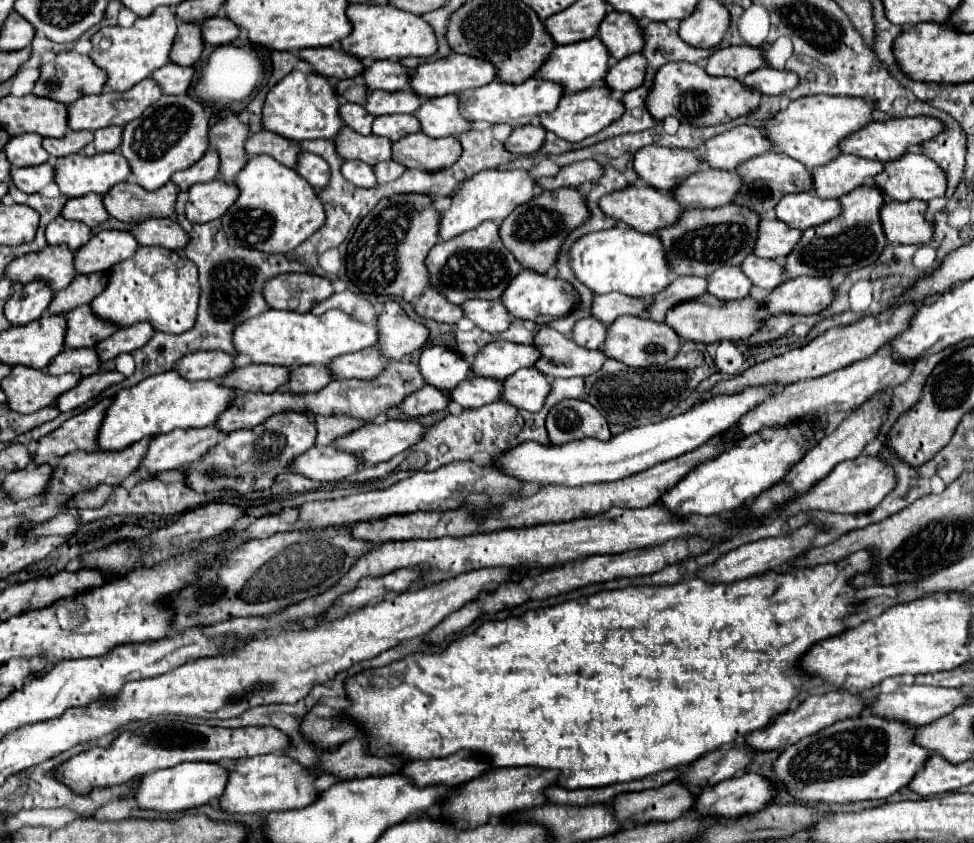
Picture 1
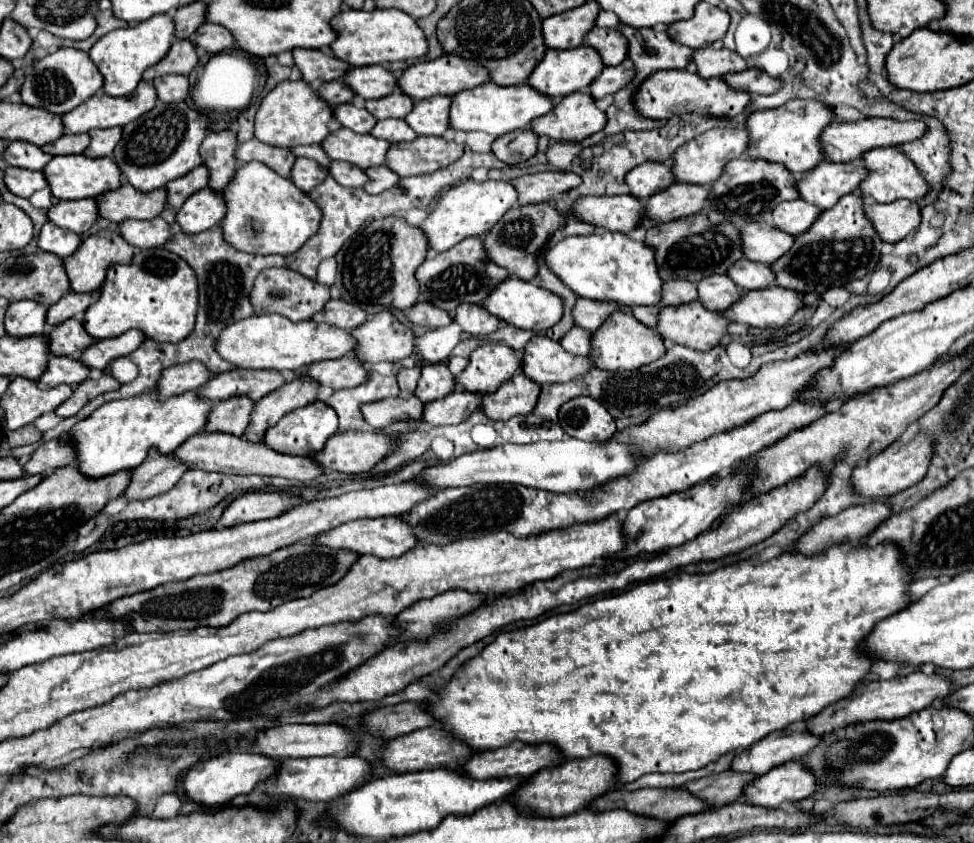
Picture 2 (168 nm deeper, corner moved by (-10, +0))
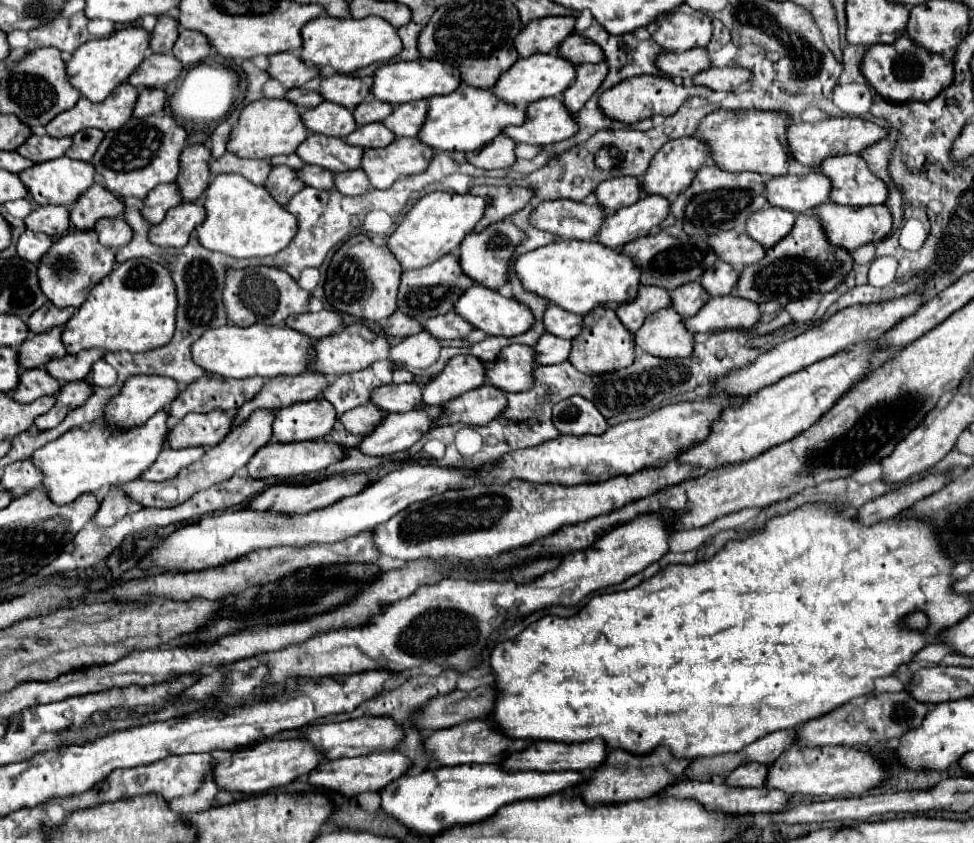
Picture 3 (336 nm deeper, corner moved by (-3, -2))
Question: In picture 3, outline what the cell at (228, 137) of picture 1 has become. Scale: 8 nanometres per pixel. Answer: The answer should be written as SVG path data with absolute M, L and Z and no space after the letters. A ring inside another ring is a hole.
M188 145L180 155L180 173L176 177L178 191L184 201L194 203L210 183L210 149L206 145Z

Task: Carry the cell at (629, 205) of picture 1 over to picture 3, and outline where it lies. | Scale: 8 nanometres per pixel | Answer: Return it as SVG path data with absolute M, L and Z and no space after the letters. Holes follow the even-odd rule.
M568 199L544 201L530 215L530 223L560 239L592 241L600 231L604 211L598 205L584 205Z

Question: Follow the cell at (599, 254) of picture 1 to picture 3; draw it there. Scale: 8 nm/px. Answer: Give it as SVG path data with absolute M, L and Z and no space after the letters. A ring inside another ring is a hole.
M554 241L520 255L514 261L514 271L524 291L536 293L576 315L586 315L598 305L616 309L622 303L632 301L640 281L640 271L632 259L624 257L618 249L600 245L598 241Z

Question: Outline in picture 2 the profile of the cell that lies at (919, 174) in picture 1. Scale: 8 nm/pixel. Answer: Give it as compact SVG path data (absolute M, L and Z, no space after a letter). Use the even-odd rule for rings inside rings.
M891 147L871 149L869 153L863 155L863 161L865 161L865 167L869 169L867 179L861 183L861 191L863 191L865 199L875 199L877 203L891 203L897 199L919 201L927 195L929 185L927 185L925 177L919 173L915 163L899 151L899 147L897 149L891 149Z

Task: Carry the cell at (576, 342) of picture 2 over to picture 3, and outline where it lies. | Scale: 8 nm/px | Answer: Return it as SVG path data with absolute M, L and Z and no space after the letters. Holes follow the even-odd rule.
M542 335L538 339L538 343L534 345L534 363L536 365L554 365L554 363L562 363L568 359L568 351L570 351L570 341L554 337L554 335Z

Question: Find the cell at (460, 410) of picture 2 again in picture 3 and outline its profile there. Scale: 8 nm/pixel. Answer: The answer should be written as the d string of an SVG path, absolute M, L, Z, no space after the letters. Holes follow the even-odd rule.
M426 407L422 411L406 411L406 413L388 413L384 417L384 421L380 423L380 427L376 431L372 431L370 435L366 435L360 443L358 443L358 451L362 451L364 455L370 455L370 457L386 457L386 455L392 455L392 453L398 453L398 451L406 451L410 449L426 431L430 431L436 423L436 419L440 417L440 407Z

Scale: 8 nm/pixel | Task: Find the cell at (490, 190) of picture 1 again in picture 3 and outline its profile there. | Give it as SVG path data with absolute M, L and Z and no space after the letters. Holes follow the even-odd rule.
M446 191L428 193L422 199L418 199L412 205L412 209L402 217L400 225L388 237L386 247L392 251L392 255L398 259L404 271L426 267L446 253L456 253L464 235L468 235L474 229L474 225L482 219L484 209L486 201L470 193L464 195L454 195Z

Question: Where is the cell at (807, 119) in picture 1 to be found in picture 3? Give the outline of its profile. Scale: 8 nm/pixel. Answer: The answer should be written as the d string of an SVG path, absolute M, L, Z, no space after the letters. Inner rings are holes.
M716 109L702 117L696 129L696 137L700 137L710 147L710 157L722 171L754 171L766 177L776 177L788 173L790 163L790 153L786 149L788 123L790 117L786 113Z

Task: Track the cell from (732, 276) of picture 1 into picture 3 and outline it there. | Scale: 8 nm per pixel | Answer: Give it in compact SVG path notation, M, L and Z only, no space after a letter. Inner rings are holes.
M698 281L686 283L684 287L676 287L674 291L670 291L670 307L686 319L696 315L700 307L708 301L708 297L710 295L704 291L704 287Z

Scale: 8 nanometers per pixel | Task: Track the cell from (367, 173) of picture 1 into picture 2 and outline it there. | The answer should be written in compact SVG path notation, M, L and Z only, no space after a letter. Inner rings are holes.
M333 161L329 171L335 177L335 181L343 187L363 187L363 185L367 185L367 173L363 173L363 169L355 169L355 165Z

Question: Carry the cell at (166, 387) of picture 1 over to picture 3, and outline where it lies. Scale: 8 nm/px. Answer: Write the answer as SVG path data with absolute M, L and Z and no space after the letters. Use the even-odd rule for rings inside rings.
M166 411L156 413L140 427L132 427L126 431L110 431L104 423L92 423L88 431L80 427L70 429L60 439L50 441L40 447L32 455L32 463L44 473L42 489L56 505L72 503L76 497L84 493L94 493L102 487L122 485L132 479L138 479L158 457L164 447L164 439L168 433L168 415Z

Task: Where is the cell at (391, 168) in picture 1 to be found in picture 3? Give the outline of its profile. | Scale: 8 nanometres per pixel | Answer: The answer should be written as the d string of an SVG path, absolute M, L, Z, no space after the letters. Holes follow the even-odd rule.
M354 169L334 175L334 189L340 191L342 195L362 195L370 189L370 185L366 173L362 169Z

